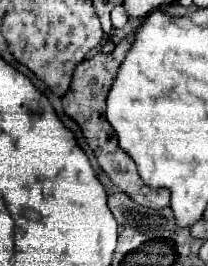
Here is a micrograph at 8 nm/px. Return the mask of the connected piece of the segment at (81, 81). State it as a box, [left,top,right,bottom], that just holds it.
[62,34,170,208]

